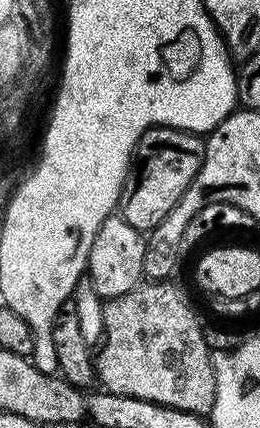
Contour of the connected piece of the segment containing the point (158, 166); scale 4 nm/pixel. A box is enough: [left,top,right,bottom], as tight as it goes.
[120,127,206,235]

